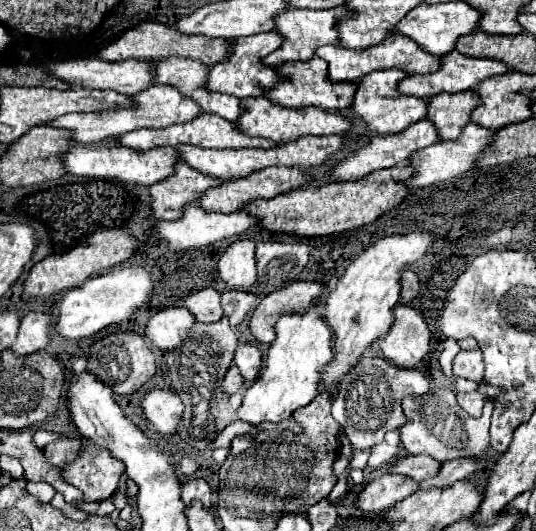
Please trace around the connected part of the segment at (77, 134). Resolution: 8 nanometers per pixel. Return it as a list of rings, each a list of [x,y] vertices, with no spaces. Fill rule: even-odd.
[[[153,84],[151,88],[145,88],[143,92],[139,92],[139,96],[135,96],[135,108],[117,108],[115,112],[73,112],[73,114],[67,114],[67,116],[59,116],[59,120],[51,120],[51,124],[47,126],[53,126],[53,128],[63,128],[71,134],[71,140],[73,142],[79,142],[79,144],[91,144],[91,142],[101,142],[101,140],[107,140],[107,138],[115,138],[119,134],[125,134],[125,132],[131,132],[131,130],[137,130],[137,128],[165,128],[165,126],[171,126],[171,124],[183,124],[187,120],[193,120],[197,114],[201,114],[201,108],[181,96],[175,88],[171,86],[159,86],[159,84]]]

